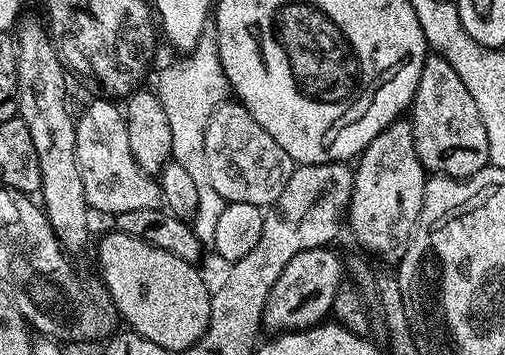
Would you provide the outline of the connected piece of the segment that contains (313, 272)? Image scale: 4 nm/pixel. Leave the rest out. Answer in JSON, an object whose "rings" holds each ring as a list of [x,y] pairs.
{"rings":[[[324,247],[301,251],[289,259],[285,271],[273,283],[273,291],[269,291],[269,299],[265,303],[263,324],[271,331],[298,331],[310,329],[318,325],[328,316],[333,307],[333,299],[337,295],[344,276],[344,266],[340,258],[335,258],[334,248]]]}

